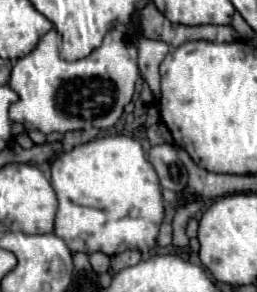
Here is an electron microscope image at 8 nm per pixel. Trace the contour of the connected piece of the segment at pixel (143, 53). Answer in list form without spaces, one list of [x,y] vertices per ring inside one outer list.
[[[140,37],[140,43],[138,43],[138,67],[140,67],[142,77],[150,85],[152,93],[156,93],[156,97],[160,95],[158,65],[160,65],[160,61],[164,59],[164,55],[168,51],[170,51],[170,45],[164,43],[164,41],[152,41],[152,39]]]

